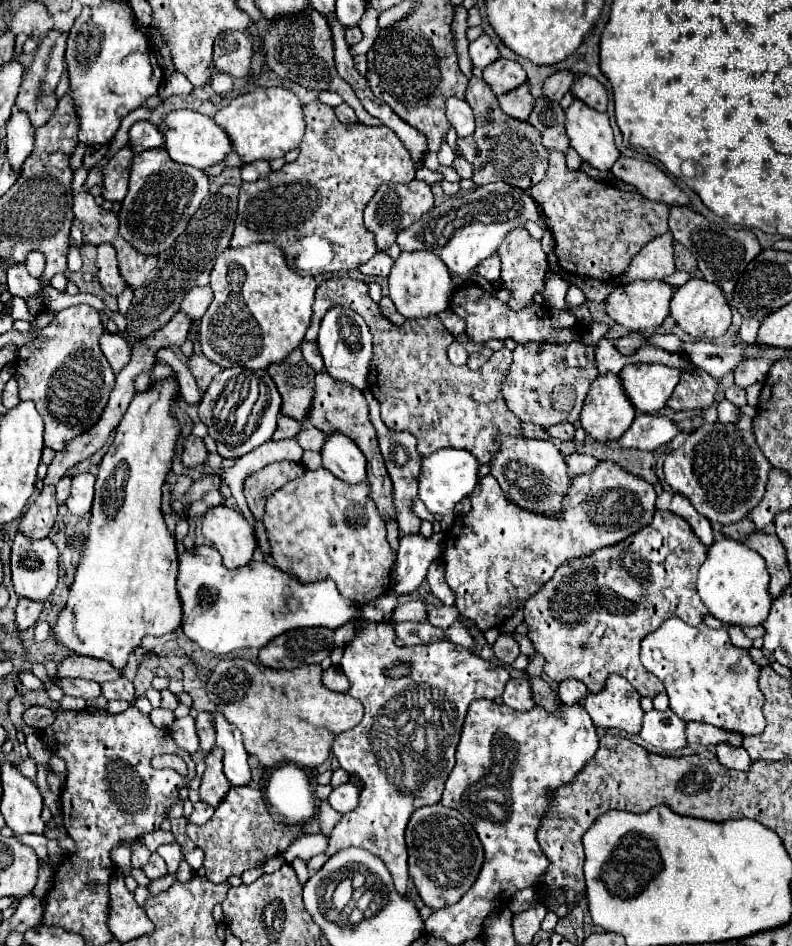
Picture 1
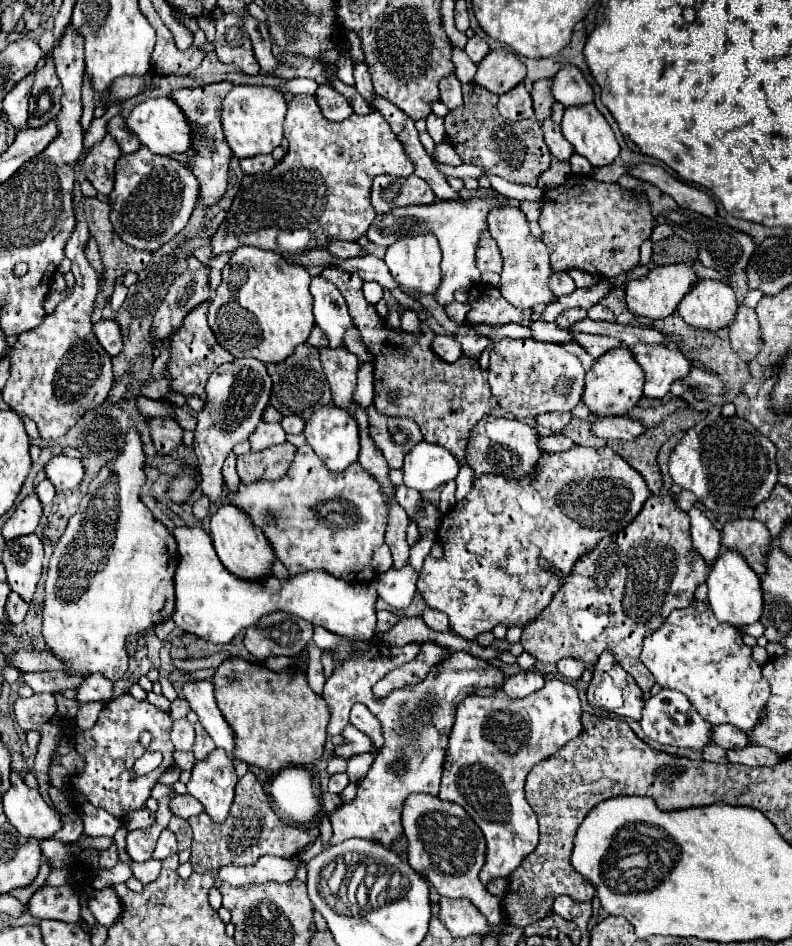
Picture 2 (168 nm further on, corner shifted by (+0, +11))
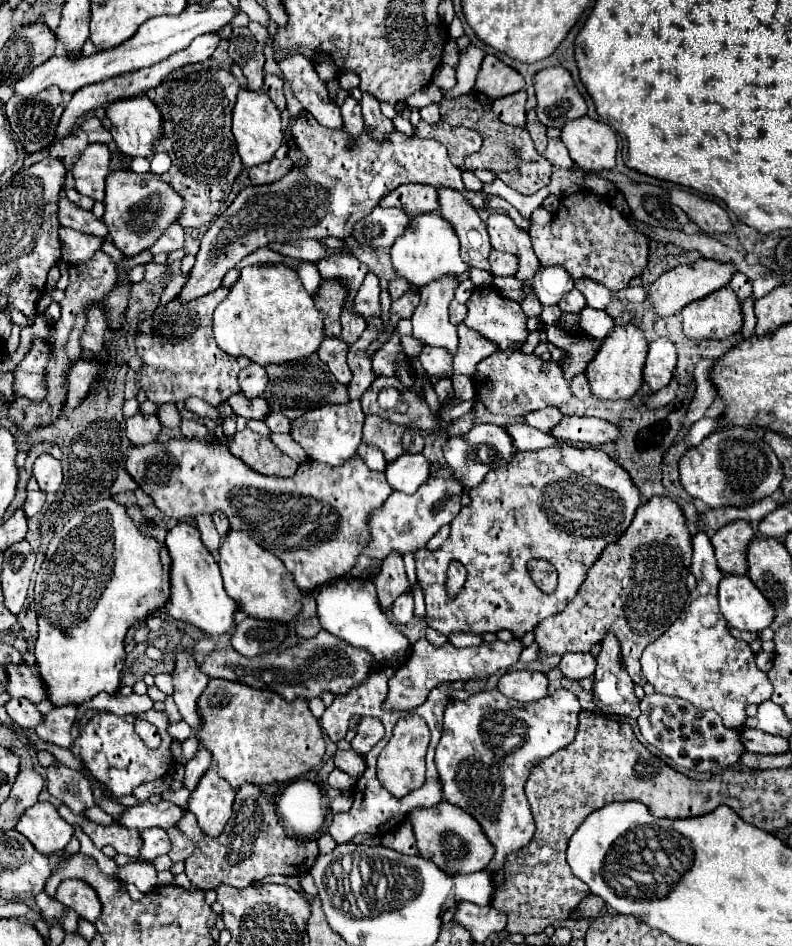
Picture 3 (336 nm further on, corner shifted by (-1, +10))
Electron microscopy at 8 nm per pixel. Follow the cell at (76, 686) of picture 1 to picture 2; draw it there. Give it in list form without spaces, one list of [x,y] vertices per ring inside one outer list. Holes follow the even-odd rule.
[[[64,671],[24,673],[22,679],[34,693],[60,693],[64,689],[76,689],[84,681],[84,677],[70,677]]]

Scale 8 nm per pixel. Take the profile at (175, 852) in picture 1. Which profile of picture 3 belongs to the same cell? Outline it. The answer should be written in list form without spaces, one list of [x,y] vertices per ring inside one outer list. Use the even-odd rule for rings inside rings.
[[[149,828],[141,832],[143,838],[143,848],[141,848],[141,858],[143,860],[155,860],[161,854],[169,854],[171,850],[171,842],[169,836],[163,828]]]

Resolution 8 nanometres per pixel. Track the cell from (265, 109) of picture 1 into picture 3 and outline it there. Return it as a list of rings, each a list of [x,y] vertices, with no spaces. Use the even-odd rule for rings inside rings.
[[[241,90],[237,94],[237,102],[233,108],[233,136],[237,142],[237,152],[243,160],[245,168],[269,162],[275,150],[283,144],[283,126],[281,126],[281,112],[273,104],[273,100],[265,92]]]

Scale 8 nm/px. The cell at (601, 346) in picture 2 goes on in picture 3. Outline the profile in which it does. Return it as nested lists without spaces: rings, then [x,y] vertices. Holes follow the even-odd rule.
[[[547,326],[547,340],[567,352],[567,360],[561,362],[561,366],[565,366],[565,374],[569,374],[569,378],[585,372],[587,364],[591,362],[591,358],[597,354],[601,346],[599,340],[593,338],[585,340],[581,336],[577,338],[565,332],[561,326]]]

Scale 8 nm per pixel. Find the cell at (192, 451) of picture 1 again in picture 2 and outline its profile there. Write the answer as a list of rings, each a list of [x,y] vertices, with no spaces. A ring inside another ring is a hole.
[[[154,417],[148,419],[146,425],[150,427],[150,437],[158,453],[168,455],[172,449],[178,449],[178,445],[182,445],[182,427],[174,419]]]

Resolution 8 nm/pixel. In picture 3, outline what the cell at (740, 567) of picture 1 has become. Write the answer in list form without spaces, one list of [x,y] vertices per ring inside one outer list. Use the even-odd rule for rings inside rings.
[[[725,574],[719,582],[719,608],[729,626],[747,632],[761,632],[771,626],[775,612],[767,598],[747,576]]]

